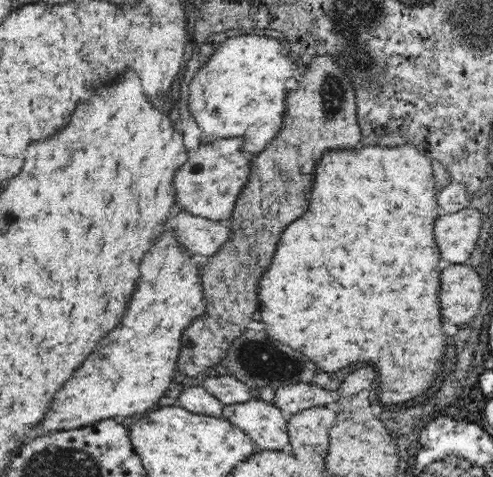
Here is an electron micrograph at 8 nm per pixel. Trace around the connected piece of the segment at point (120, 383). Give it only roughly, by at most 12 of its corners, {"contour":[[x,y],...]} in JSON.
{"contour":[[165,231],[121,323],[57,391],[39,433],[147,411],[205,313]]}

